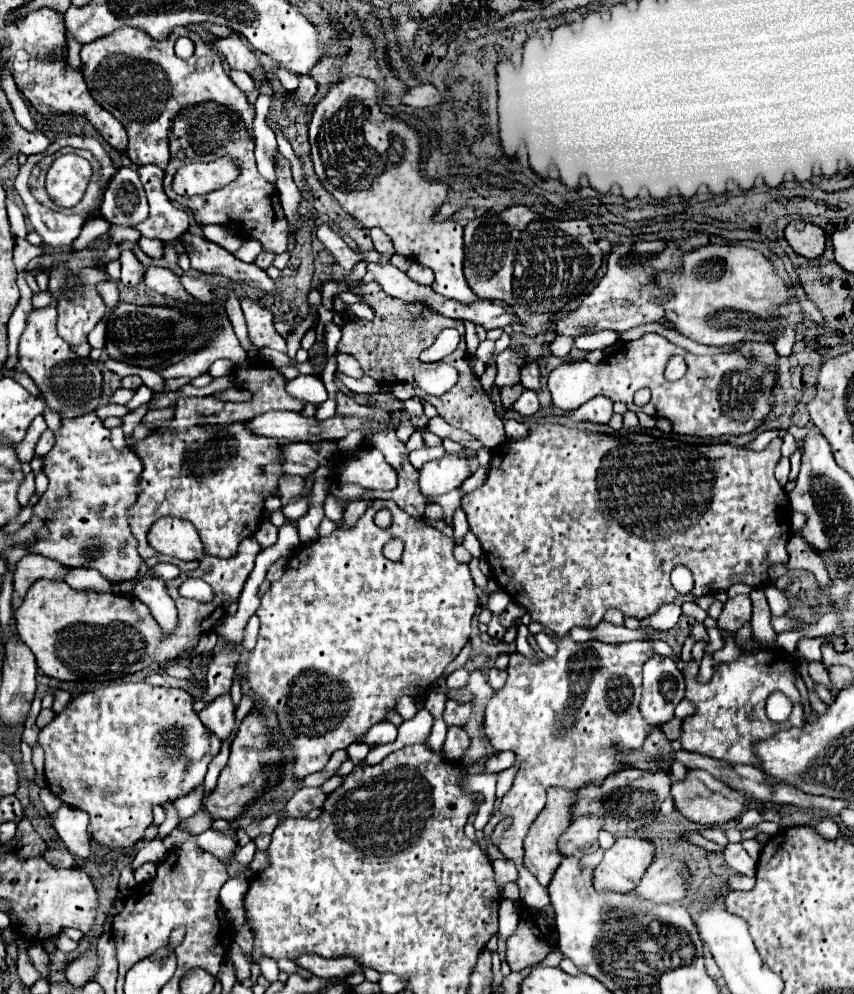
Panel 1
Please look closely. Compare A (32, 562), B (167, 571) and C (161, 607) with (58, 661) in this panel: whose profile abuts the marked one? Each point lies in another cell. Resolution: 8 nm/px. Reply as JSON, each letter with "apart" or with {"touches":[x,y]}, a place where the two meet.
{"A":{"touches":[31,585]},"B":{"touches":[174,577]},"C":{"touches":[153,615]}}

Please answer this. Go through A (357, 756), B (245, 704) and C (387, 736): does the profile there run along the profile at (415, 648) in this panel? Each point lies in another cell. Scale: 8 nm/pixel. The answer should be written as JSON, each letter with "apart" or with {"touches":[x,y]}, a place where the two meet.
{"A":{"touches":[354,743]},"B":{"touches":[252,695]},"C":{"touches":[371,727]}}

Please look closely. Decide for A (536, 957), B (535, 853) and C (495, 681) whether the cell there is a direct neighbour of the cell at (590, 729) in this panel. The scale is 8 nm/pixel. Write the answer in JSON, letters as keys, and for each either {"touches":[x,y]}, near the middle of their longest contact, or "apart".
{"A":{"touches":[534,908]},"B":{"touches":[530,827]},"C":{"touches":[504,683]}}

